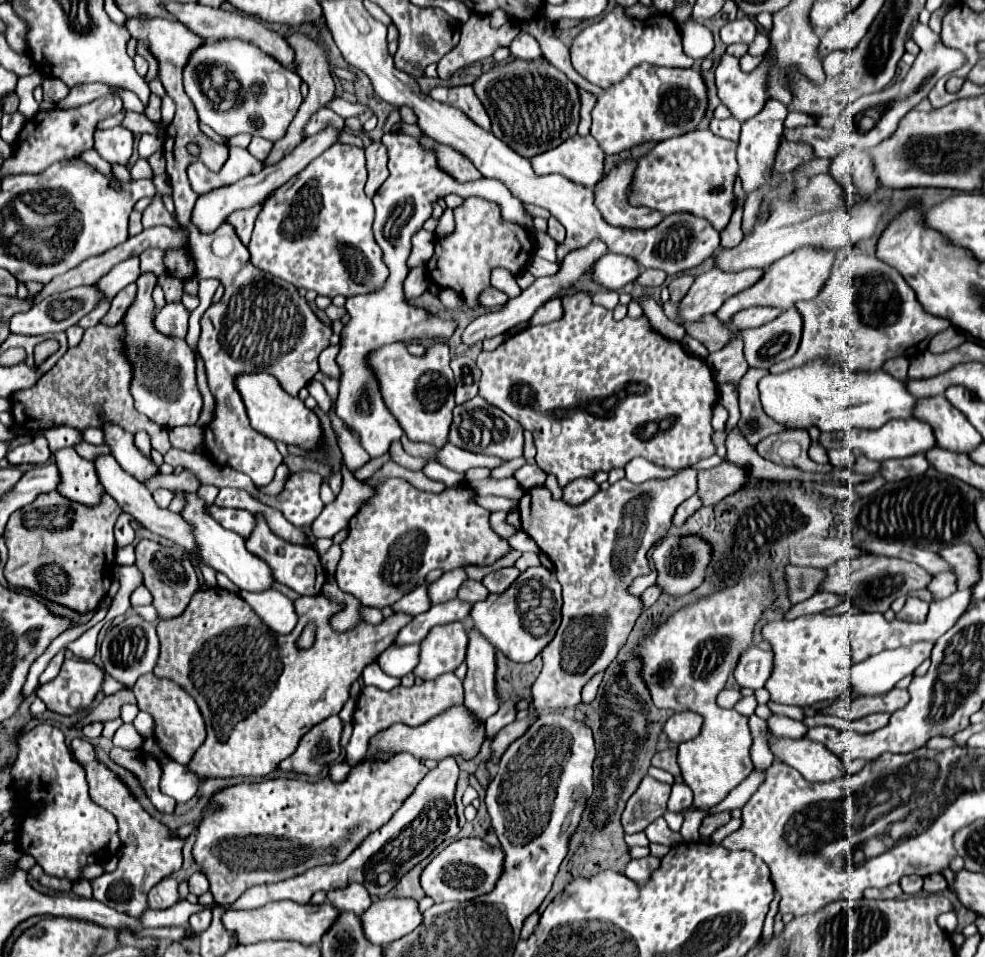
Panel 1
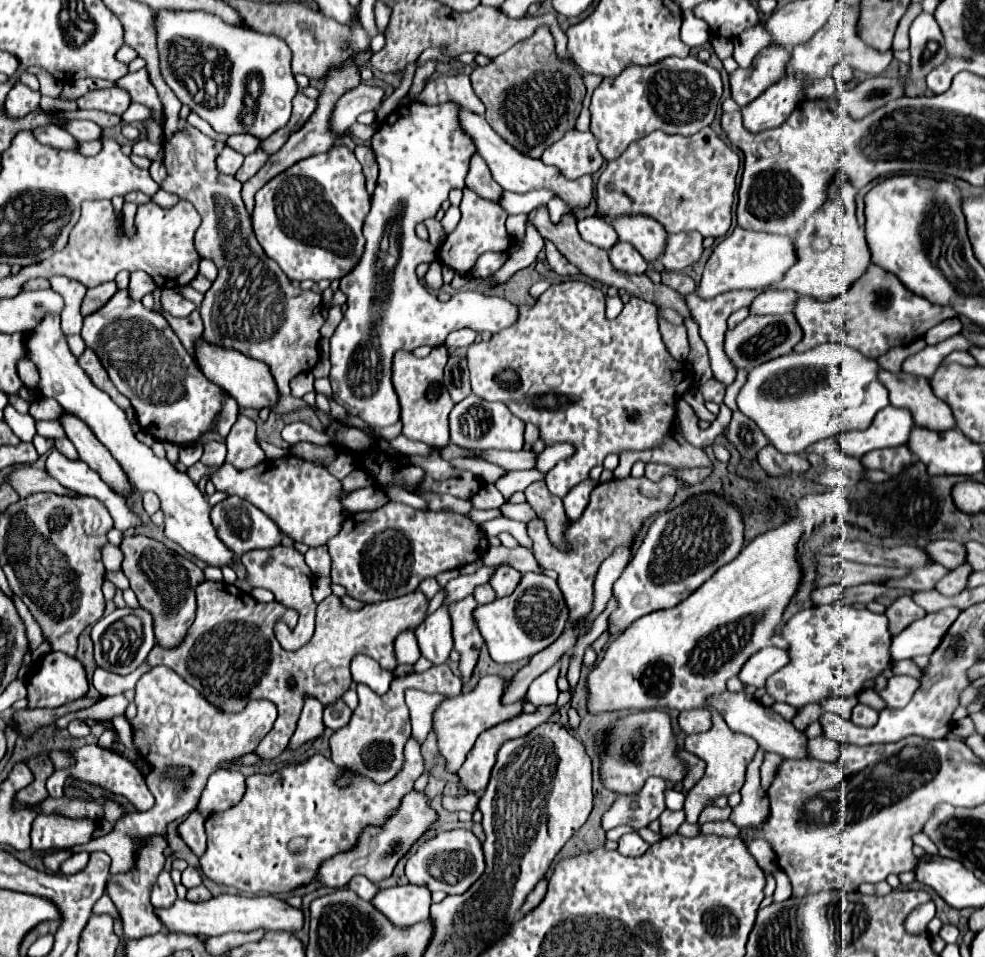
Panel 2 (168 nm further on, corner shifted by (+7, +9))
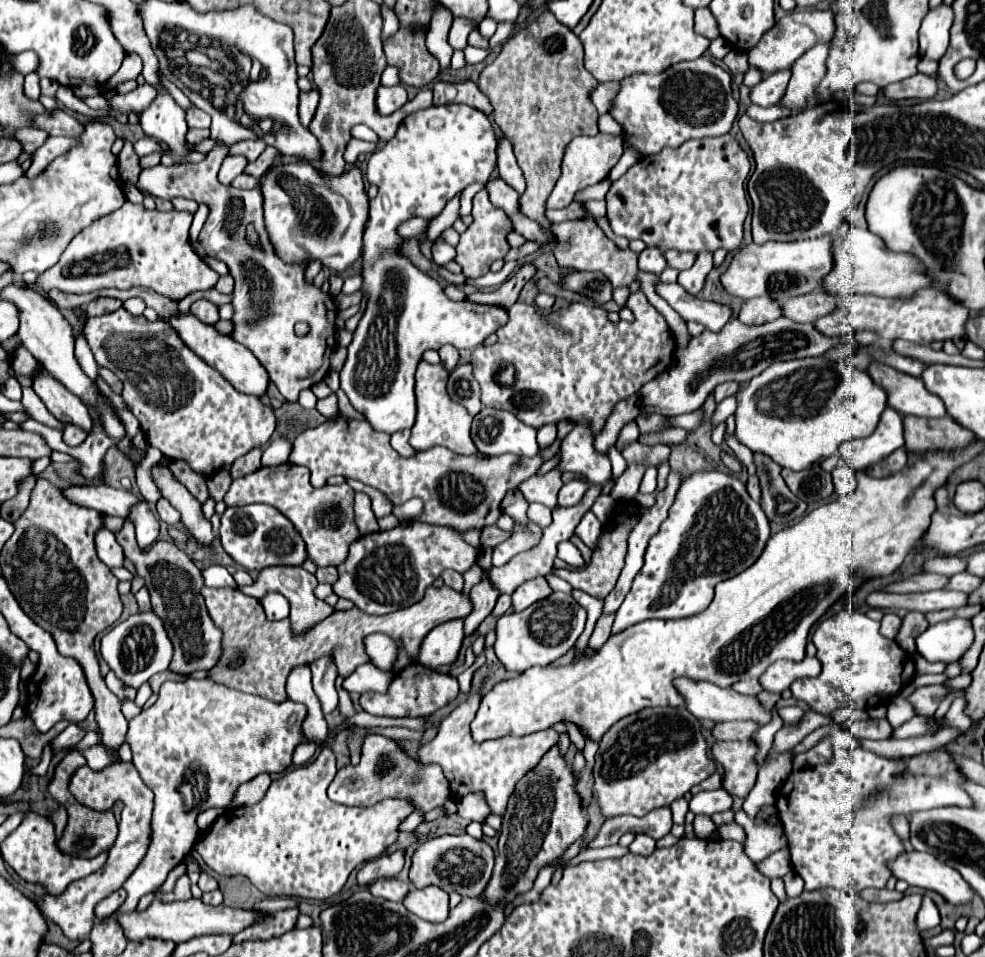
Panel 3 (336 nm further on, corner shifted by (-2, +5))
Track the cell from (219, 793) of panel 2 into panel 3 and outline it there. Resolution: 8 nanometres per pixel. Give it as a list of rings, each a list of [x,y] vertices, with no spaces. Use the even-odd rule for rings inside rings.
[[[258,774],[252,782],[240,784],[238,792],[234,792],[234,802],[230,804],[230,808],[246,808],[246,806],[254,806],[256,802],[260,802],[270,786],[270,776],[268,774]]]

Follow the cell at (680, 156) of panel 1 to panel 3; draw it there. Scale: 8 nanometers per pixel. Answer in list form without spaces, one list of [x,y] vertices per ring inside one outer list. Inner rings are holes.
[[[730,136],[718,138],[702,138],[688,140],[680,148],[664,148],[654,156],[642,156],[622,178],[612,182],[606,194],[608,206],[608,222],[614,234],[624,236],[628,240],[640,238],[648,246],[654,248],[674,248],[674,250],[718,250],[724,248],[728,252],[736,250],[742,242],[742,224],[748,214],[746,190],[744,182],[750,172],[748,154],[738,146],[738,142]]]

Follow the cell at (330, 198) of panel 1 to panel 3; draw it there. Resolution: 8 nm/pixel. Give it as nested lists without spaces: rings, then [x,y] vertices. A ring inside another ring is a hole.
[[[310,164],[276,166],[260,178],[260,184],[264,196],[264,220],[278,258],[282,258],[286,264],[308,264],[320,260],[322,268],[334,272],[344,272],[360,260],[364,248],[364,224],[368,222],[368,194],[364,188],[362,170],[358,166],[352,166],[340,176],[320,174]]]

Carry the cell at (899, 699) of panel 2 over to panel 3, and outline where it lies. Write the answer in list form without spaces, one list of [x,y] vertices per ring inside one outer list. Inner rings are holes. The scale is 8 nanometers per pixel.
[[[918,686],[908,694],[908,702],[912,702],[916,714],[934,714],[940,700],[950,692],[946,686]]]

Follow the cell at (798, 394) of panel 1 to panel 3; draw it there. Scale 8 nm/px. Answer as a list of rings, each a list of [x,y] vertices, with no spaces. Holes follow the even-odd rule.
[[[822,356],[778,362],[770,364],[770,368],[766,368],[760,376],[754,376],[738,394],[736,436],[752,452],[770,456],[782,468],[802,470],[834,454],[846,440],[870,436],[870,432],[874,432],[874,428],[878,426],[884,408],[888,406],[886,400],[886,390],[874,384],[868,372],[852,368],[846,362],[830,362]]]

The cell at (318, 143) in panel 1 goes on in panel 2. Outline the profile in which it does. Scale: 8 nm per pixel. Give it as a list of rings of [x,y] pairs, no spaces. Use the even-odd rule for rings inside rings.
[[[359,84],[355,90],[349,90],[345,96],[341,96],[331,116],[333,132],[343,132],[343,128],[349,128],[359,114],[373,112],[381,104],[383,94],[385,90],[379,86]]]

